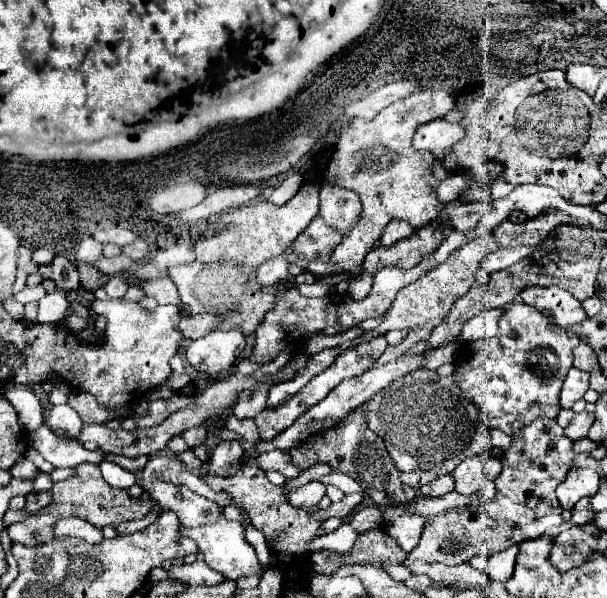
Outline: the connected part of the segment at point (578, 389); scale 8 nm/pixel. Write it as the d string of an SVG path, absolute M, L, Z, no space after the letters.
M571 368L571 372L567 372L565 382L563 382L563 390L561 390L561 406L563 408L571 408L577 400L583 398L583 394L589 390L589 374L577 368Z

